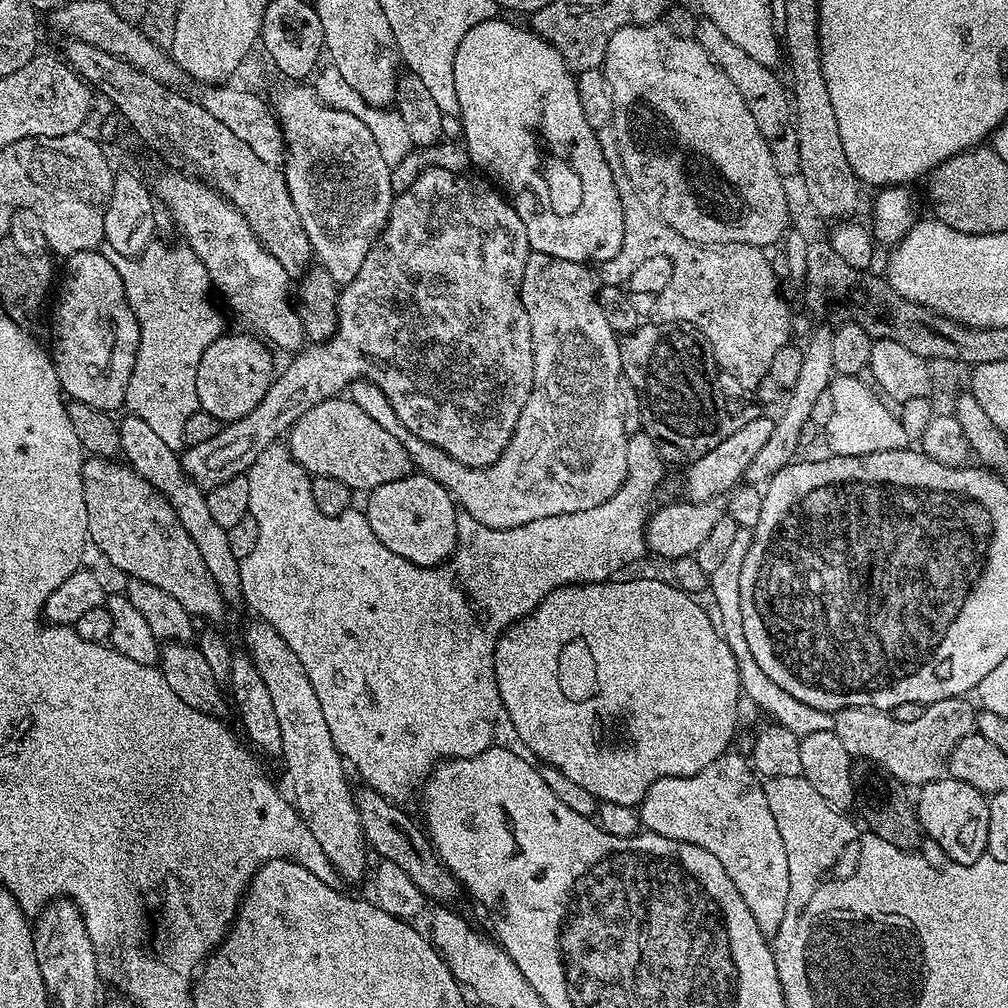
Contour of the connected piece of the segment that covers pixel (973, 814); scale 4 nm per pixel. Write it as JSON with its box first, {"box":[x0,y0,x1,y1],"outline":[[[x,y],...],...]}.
{"box":[914,778,990,864],"outline":[[[951,778],[931,780],[919,792],[920,797],[915,797],[914,807],[923,835],[927,839],[929,836],[953,864],[973,864],[981,860],[988,851],[990,826],[990,810],[984,793],[974,790],[974,786],[966,782]]]}

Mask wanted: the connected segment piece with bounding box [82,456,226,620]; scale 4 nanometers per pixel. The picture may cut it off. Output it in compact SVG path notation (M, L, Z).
M88 456L82 466L82 494L86 502L88 515L89 541L117 568L125 572L125 577L142 582L150 582L150 586L158 586L158 590L166 590L194 618L200 616L204 620L216 620L224 612L226 601L218 588L218 582L206 570L206 562L202 562L202 554L198 554L198 546L194 546L194 538L186 532L186 526L178 520L178 514L170 506L170 502L142 474L138 474L127 462L106 456Z

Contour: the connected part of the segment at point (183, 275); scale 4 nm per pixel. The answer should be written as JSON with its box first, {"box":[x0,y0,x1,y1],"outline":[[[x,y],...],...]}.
{"box":[108,243,225,449],"outline":[[[187,243],[180,244],[149,244],[145,252],[139,256],[127,256],[109,251],[108,260],[114,262],[114,270],[122,277],[122,286],[126,286],[126,298],[136,315],[140,327],[140,345],[134,362],[134,374],[130,374],[130,382],[126,385],[124,408],[142,422],[149,424],[150,430],[166,446],[181,449],[184,445],[182,438],[183,427],[194,412],[199,411],[197,402],[197,372],[202,354],[210,342],[225,335],[224,320],[220,312],[208,301],[208,295],[213,295],[212,279],[208,277],[206,266],[198,254]]]}

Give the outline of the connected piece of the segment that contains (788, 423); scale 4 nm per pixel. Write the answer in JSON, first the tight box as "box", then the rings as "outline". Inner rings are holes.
{"box":[748,325,836,486],"outline":[[[817,325],[813,329],[809,340],[805,341],[805,352],[802,358],[801,373],[798,374],[798,382],[794,382],[794,386],[787,393],[786,399],[788,398],[788,401],[785,402],[784,409],[780,412],[780,417],[775,417],[766,446],[762,446],[762,450],[758,450],[754,462],[750,462],[748,467],[751,483],[757,486],[763,485],[771,480],[774,474],[778,474],[778,470],[782,470],[797,459],[802,448],[798,440],[801,425],[811,418],[811,411],[814,402],[817,401],[818,394],[828,390],[829,386],[832,385],[832,377],[836,374],[833,368],[834,331],[835,329],[831,325]]]}

